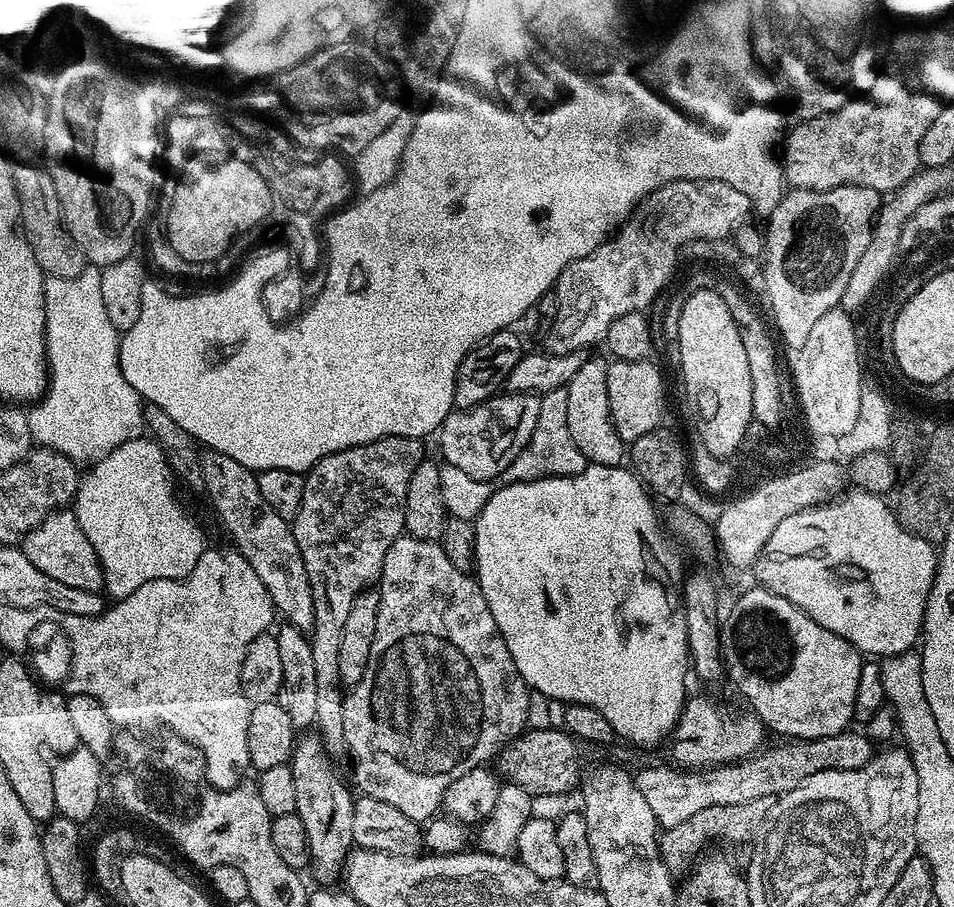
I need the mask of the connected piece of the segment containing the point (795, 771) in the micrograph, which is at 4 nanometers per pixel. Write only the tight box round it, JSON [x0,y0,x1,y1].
[634,730,874,829]

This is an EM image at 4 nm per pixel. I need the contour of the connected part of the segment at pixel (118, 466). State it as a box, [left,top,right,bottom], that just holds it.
[74,438,206,601]

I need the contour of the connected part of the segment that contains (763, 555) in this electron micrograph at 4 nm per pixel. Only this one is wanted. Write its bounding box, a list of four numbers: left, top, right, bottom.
[754,490,938,658]

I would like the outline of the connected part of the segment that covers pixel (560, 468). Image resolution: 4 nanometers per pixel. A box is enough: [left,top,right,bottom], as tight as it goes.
[498,388,589,488]

